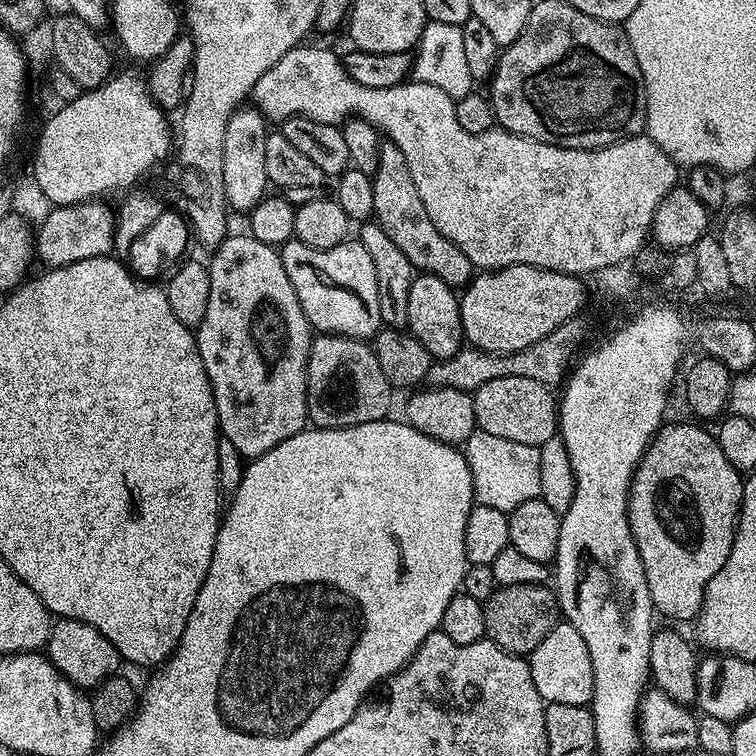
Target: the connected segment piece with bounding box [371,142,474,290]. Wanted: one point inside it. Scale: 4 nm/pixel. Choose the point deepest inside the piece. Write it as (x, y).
(397, 208)

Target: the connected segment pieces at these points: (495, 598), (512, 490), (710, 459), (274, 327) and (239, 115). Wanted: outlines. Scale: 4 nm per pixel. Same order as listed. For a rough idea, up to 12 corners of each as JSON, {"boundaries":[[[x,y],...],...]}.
{"boundaries":[[[544,584],[497,587],[486,636],[527,657],[561,619]],[[480,429],[475,501],[509,513],[541,490],[540,449]],[[665,423],[628,521],[653,609],[695,621],[744,480],[699,423]],[[229,234],[194,335],[223,439],[303,432],[314,339],[279,251]],[[255,106],[232,113],[222,142],[224,197],[251,213],[269,191],[270,128]]]}

